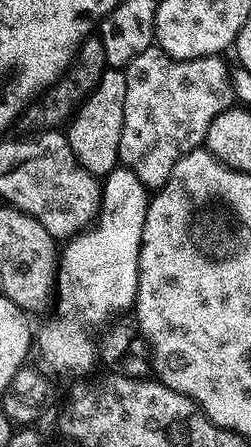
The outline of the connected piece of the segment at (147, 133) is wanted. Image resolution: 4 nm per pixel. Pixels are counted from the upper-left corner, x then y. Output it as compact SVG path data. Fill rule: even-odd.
M155 46L144 50L144 54L132 58L132 62L126 65L124 71L128 94L124 94L124 130L120 134L118 159L121 167L132 170L132 174L140 178L147 190L163 188L172 174L172 166L176 166L184 154L205 141L208 126L212 126L212 118L235 103L233 86L230 85L231 69L222 59L221 55L217 55L177 60Z

